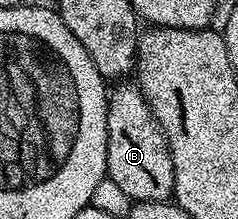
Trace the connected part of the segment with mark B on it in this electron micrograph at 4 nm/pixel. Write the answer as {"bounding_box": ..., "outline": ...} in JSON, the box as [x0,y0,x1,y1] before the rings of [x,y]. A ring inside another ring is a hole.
{"bounding_box":[107,80,173,203],"outline":[[[123,80],[116,86],[119,87],[110,91],[107,104],[107,178],[125,197],[131,198],[132,203],[168,201],[173,194],[173,167],[161,124],[134,81]]]}

